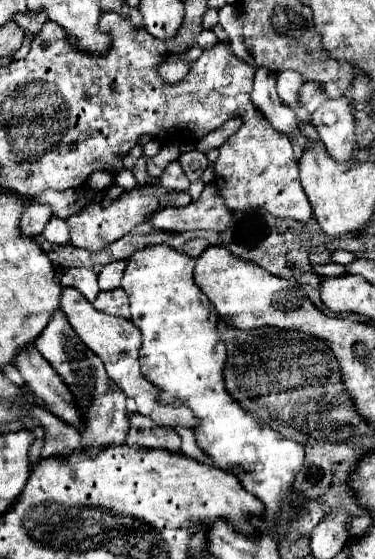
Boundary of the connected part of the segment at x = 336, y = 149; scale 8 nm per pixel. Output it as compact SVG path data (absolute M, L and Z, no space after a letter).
M346 98L326 100L312 114L312 126L320 132L326 152L336 162L352 160L356 150L356 136L354 136L356 122L354 122L352 106Z

